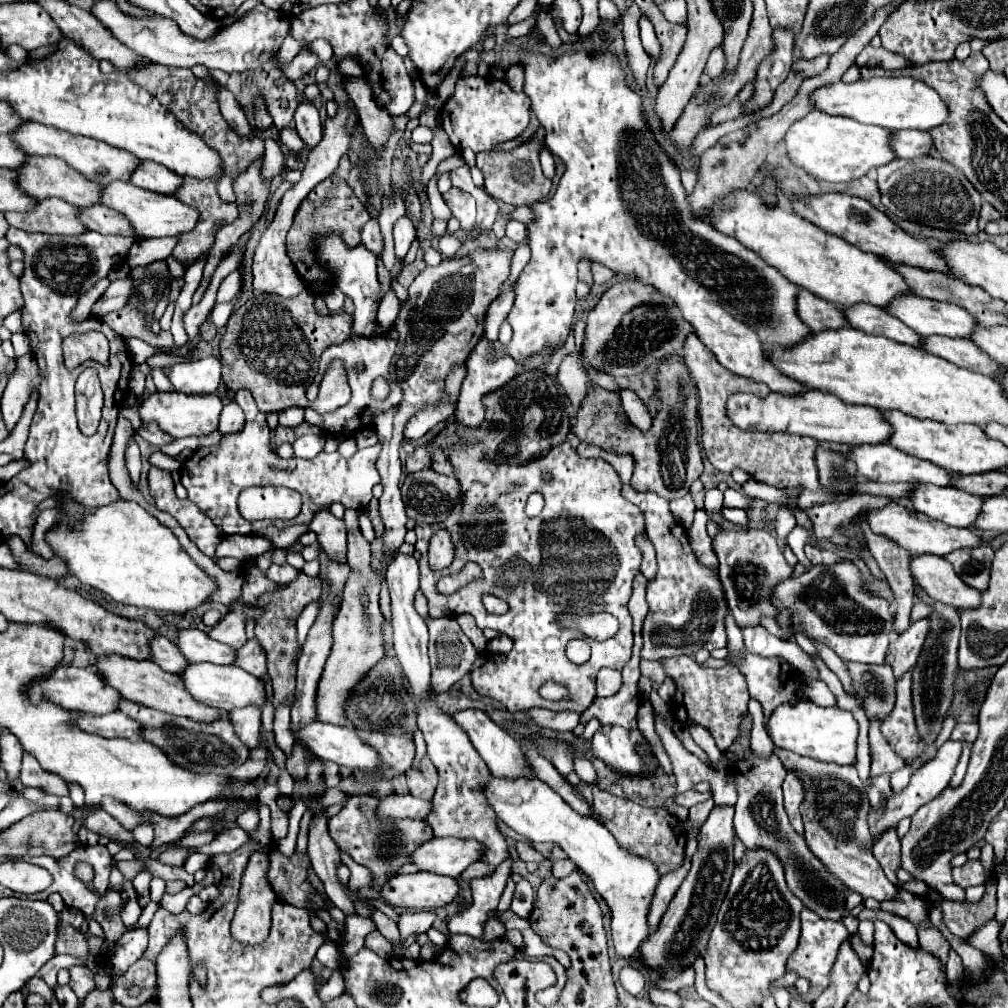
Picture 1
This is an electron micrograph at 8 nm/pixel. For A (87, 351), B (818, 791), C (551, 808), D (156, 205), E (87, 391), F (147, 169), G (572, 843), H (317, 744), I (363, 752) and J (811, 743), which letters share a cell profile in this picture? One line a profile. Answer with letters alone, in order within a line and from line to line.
A
B
C G
D
E
F
H I
J

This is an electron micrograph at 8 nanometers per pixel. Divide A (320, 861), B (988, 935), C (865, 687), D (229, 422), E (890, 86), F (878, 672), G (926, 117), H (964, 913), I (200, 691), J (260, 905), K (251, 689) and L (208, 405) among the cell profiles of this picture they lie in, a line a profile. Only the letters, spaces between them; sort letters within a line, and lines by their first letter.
A
B
C F
D
E G
H
I K
J
L

